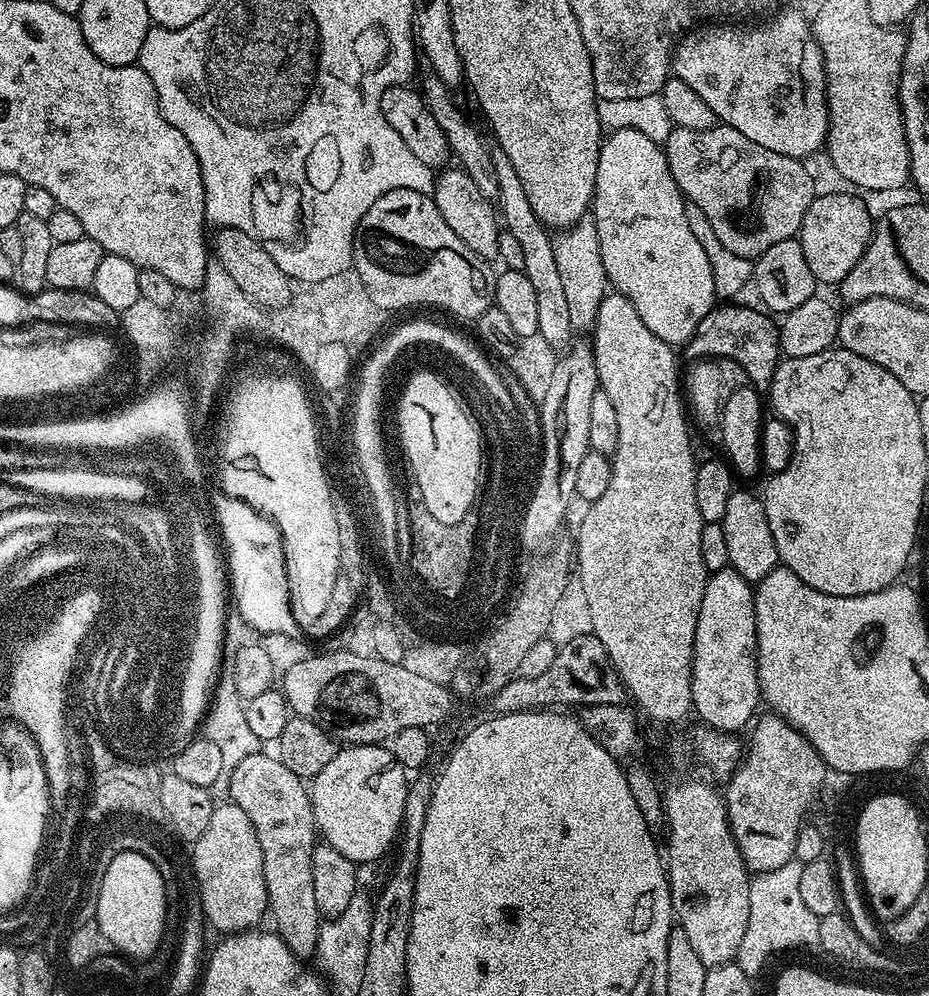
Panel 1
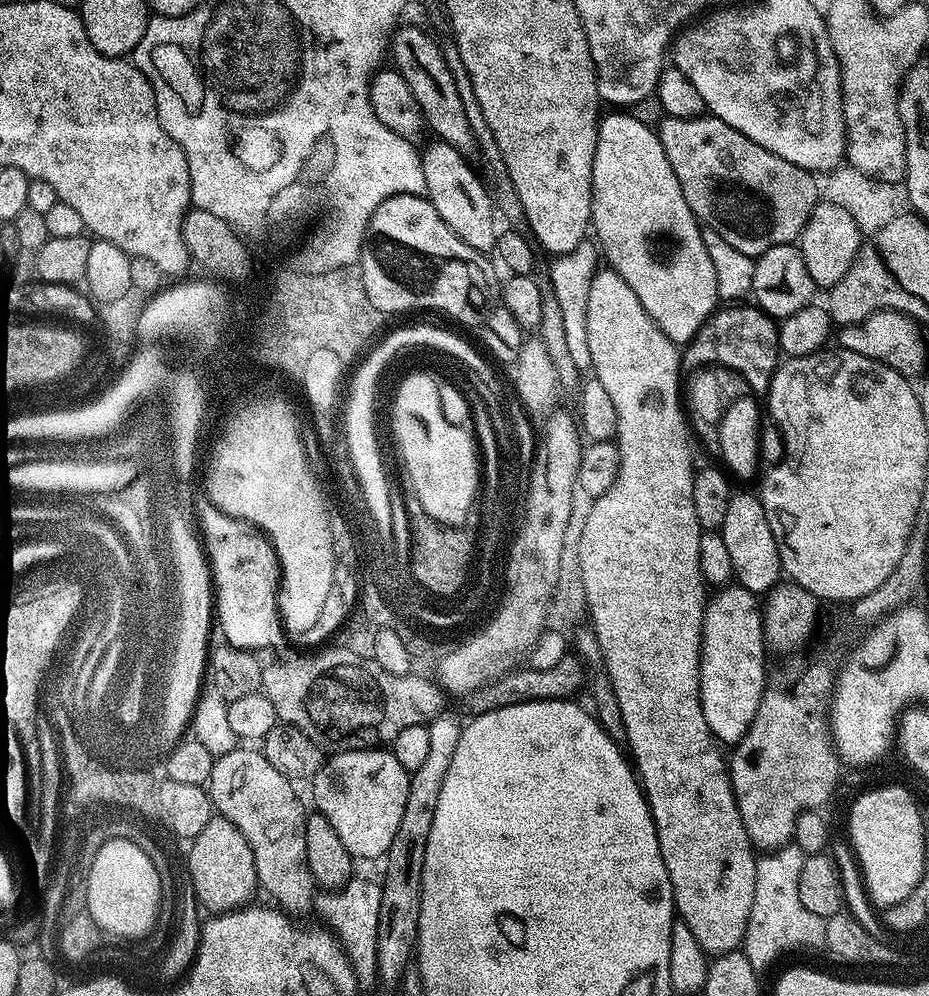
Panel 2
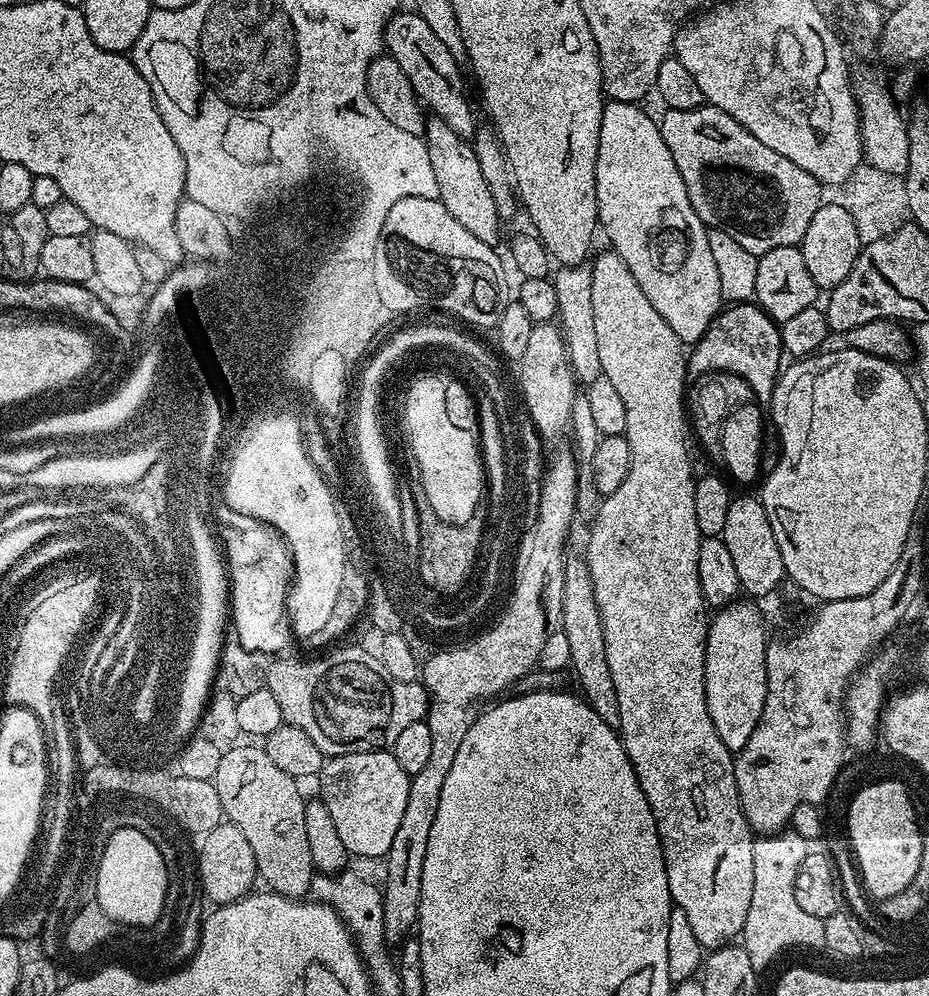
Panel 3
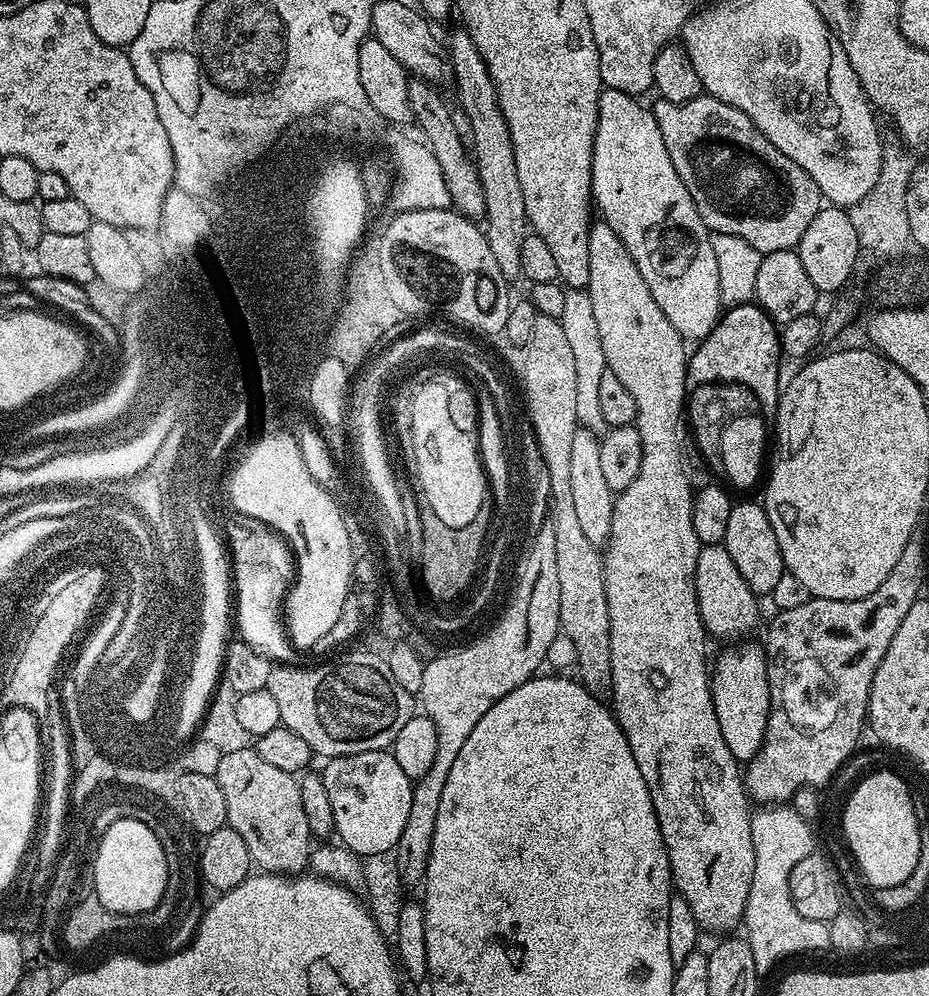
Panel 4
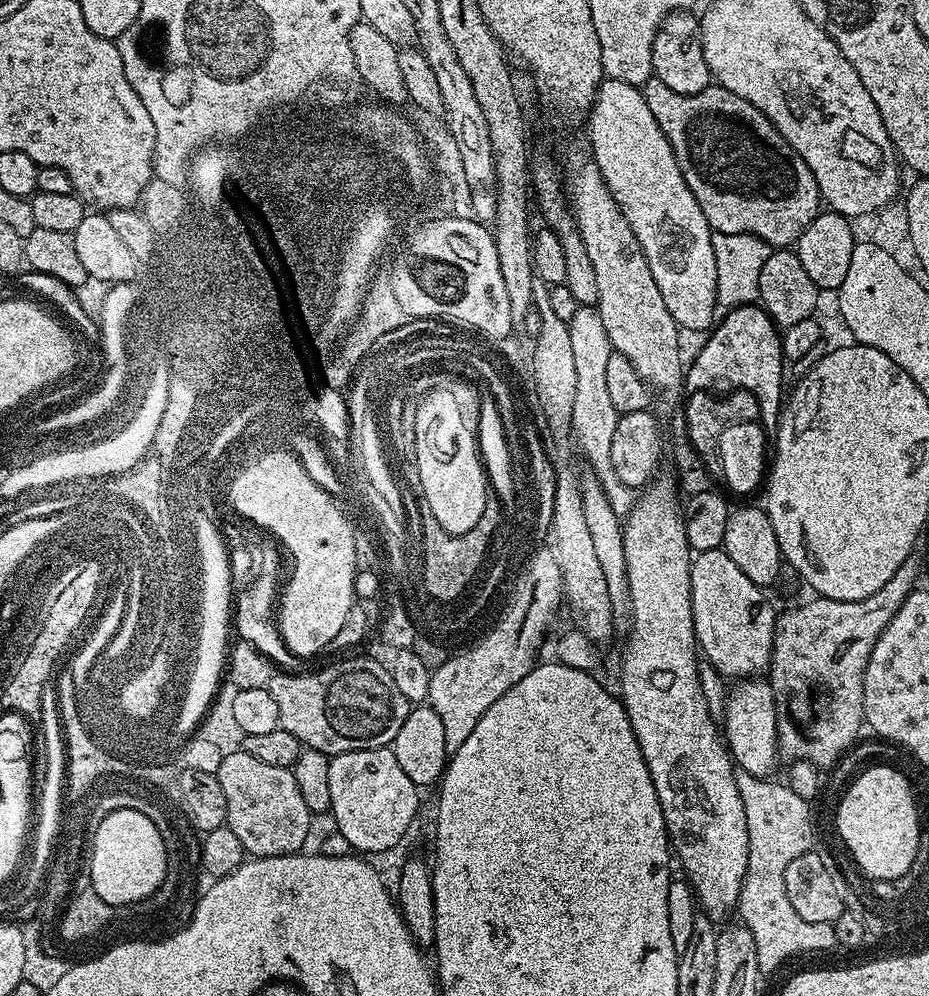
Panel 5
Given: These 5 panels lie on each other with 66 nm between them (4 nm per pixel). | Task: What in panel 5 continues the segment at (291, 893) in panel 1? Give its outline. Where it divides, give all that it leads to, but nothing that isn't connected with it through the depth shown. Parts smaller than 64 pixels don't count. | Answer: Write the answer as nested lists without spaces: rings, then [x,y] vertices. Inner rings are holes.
[[[242,750],[223,755],[221,766],[216,772],[218,782],[222,786],[222,794],[226,794],[228,819],[226,823],[234,834],[238,834],[238,842],[242,842],[245,853],[258,856],[286,856],[296,854],[308,840],[308,831],[312,828],[313,813],[308,811],[306,802],[302,802],[302,793],[298,791],[298,782],[294,782],[291,768],[269,766],[266,762],[258,762],[250,754]]]

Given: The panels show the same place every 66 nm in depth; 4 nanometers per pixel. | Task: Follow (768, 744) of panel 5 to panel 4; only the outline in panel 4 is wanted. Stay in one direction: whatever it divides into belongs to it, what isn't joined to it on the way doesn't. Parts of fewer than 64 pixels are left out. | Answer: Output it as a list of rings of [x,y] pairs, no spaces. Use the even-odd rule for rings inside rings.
[[[736,642],[728,648],[716,664],[710,668],[710,687],[712,689],[712,701],[714,702],[714,714],[718,714],[718,727],[722,729],[722,738],[726,746],[730,746],[730,754],[741,762],[747,762],[760,753],[760,747],[766,734],[766,722],[770,714],[770,686],[768,685],[768,659],[764,656],[764,649],[759,643],[744,644],[748,642]]]

